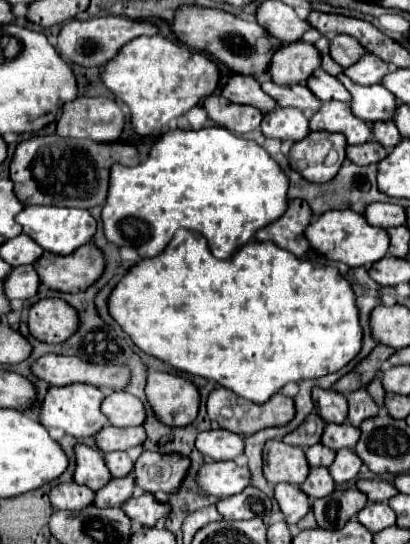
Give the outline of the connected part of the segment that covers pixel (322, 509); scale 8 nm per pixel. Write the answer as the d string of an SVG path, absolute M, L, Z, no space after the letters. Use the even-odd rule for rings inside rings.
M357 488L335 490L325 498L313 502L313 512L321 528L343 528L367 504L367 496Z

